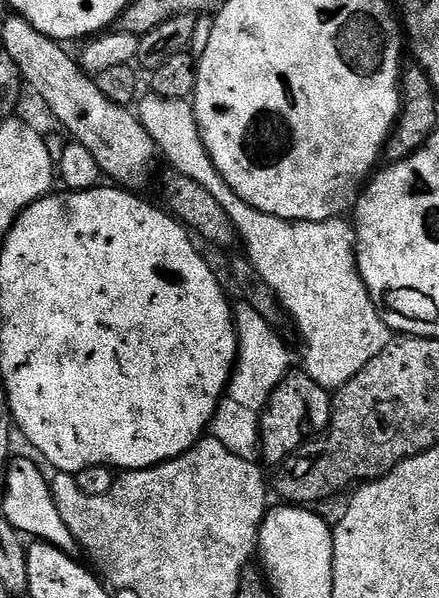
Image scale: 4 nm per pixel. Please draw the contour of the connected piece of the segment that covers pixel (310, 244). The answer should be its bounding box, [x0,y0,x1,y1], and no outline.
[138,93,390,392]

